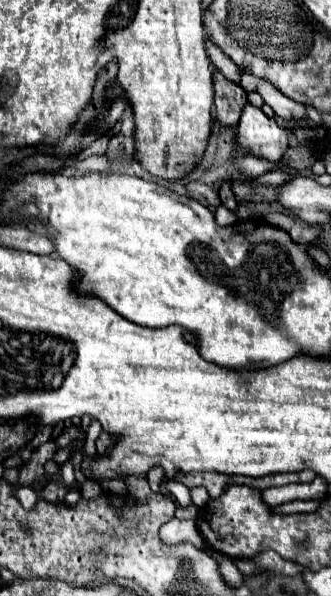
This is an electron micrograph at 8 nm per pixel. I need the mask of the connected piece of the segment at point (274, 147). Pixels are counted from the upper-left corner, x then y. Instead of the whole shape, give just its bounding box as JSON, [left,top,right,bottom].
[233,104,287,162]

